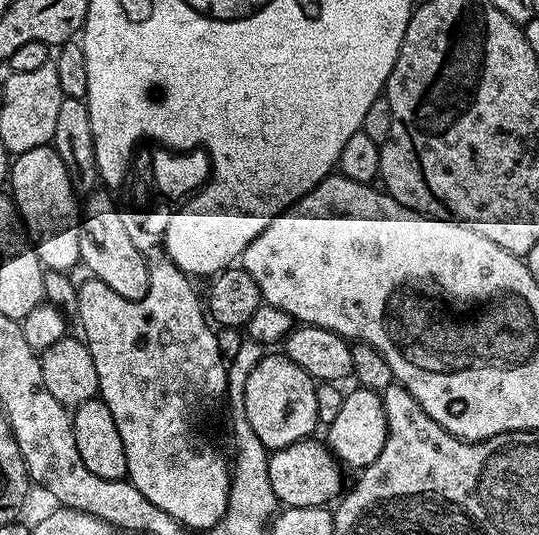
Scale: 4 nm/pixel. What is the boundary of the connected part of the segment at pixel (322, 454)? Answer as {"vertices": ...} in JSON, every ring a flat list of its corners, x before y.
{"vertices":[[313,438,301,440,286,448,276,449,268,457,271,490,275,490,278,501,282,505,291,508,302,508,303,506,323,508,330,503,328,500,336,501,342,495,342,465,338,463,324,443,316,444,315,441,316,439]]}

